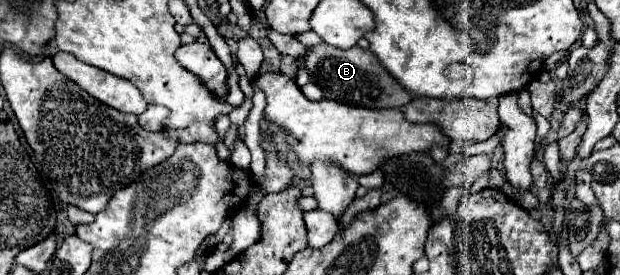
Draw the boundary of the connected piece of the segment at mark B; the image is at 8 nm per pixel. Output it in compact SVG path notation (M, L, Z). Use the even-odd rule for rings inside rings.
M330 44L310 46L304 54L304 66L310 72L310 80L322 88L328 100L336 100L346 106L358 108L400 108L412 100L408 92L404 92L398 82L378 64L376 56L370 50L354 46L350 50L340 50Z

